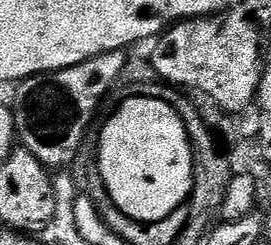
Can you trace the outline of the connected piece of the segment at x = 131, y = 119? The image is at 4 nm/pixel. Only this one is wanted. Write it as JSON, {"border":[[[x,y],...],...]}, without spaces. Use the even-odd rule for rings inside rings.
{"border":[[[128,95],[99,136],[99,169],[111,200],[129,218],[148,224],[169,218],[191,199],[194,158],[181,118],[170,104],[152,96]]]}

